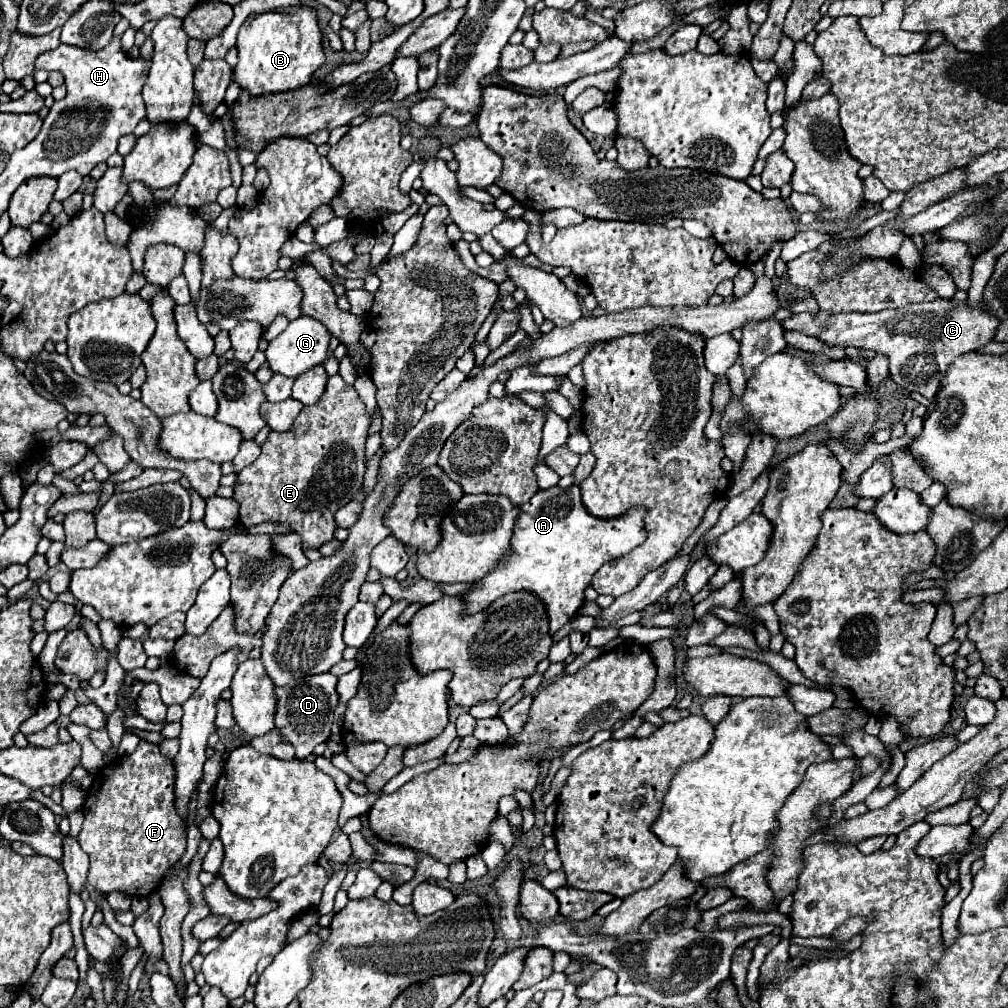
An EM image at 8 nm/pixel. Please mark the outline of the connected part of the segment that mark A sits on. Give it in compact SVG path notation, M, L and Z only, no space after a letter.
M571 485L569 489L551 487L537 491L519 507L519 517L511 537L511 553L497 563L497 569L481 577L481 581L471 583L471 589L461 595L465 601L465 615L487 609L495 599L507 593L529 591L545 605L549 617L549 635L553 635L581 609L585 601L583 591L591 585L593 573L605 561L623 557L645 541L647 533L643 529L643 519L645 509L641 507L625 513L623 517L607 521L589 515L583 507L581 489L577 485Z

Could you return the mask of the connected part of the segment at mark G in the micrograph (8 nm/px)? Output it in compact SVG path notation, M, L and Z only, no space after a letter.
M303 315L303 317L295 319L295 321L291 321L287 325L287 329L279 337L275 337L269 343L269 347L265 349L269 369L273 373L279 373L279 375L285 375L285 377L299 377L301 373L309 371L315 365L321 365L327 359L329 339L331 339L331 333L325 329L323 323L315 321L313 317Z

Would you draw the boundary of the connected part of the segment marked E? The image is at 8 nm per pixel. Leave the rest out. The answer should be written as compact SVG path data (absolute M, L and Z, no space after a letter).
M333 375L327 379L325 393L319 403L311 407L303 407L301 415L295 419L295 425L285 433L271 431L267 441L261 445L259 459L237 473L237 481L233 485L233 499L239 501L239 521L241 525L257 525L261 521L283 521L289 523L295 533L301 535L303 547L319 549L325 541L333 539L335 511L349 503L363 487L365 475L365 439L367 429L371 425L371 417L365 411L363 401L359 399L353 385L347 385L341 375Z

